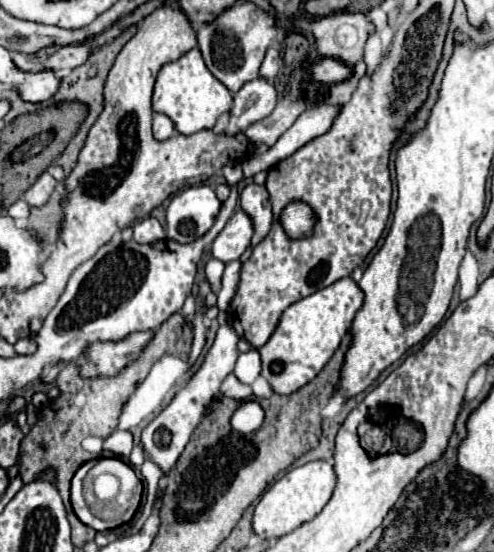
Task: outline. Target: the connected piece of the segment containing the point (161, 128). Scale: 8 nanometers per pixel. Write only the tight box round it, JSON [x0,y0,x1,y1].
[153,114,175,140]

